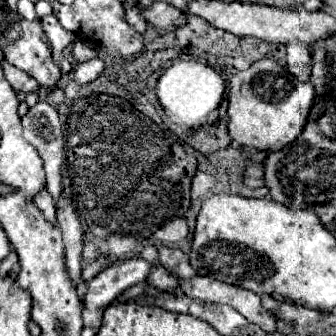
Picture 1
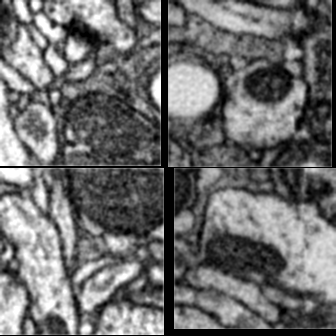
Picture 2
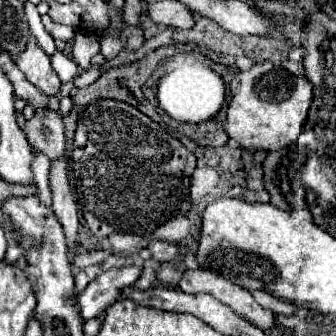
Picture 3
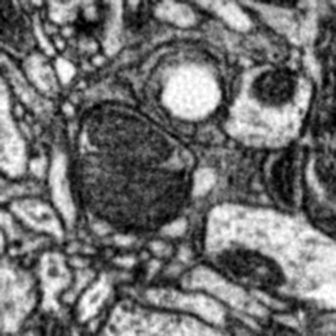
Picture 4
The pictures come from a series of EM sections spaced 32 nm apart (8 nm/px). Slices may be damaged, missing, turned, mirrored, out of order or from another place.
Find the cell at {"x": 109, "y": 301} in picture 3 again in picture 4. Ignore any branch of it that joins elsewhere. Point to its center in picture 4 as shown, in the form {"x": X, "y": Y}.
{"x": 102, "y": 294}

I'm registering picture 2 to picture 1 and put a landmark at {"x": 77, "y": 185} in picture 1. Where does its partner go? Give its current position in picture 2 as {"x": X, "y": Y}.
{"x": 73, "y": 184}

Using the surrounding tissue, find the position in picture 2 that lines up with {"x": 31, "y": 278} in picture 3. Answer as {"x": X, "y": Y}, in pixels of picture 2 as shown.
{"x": 27, "y": 277}

